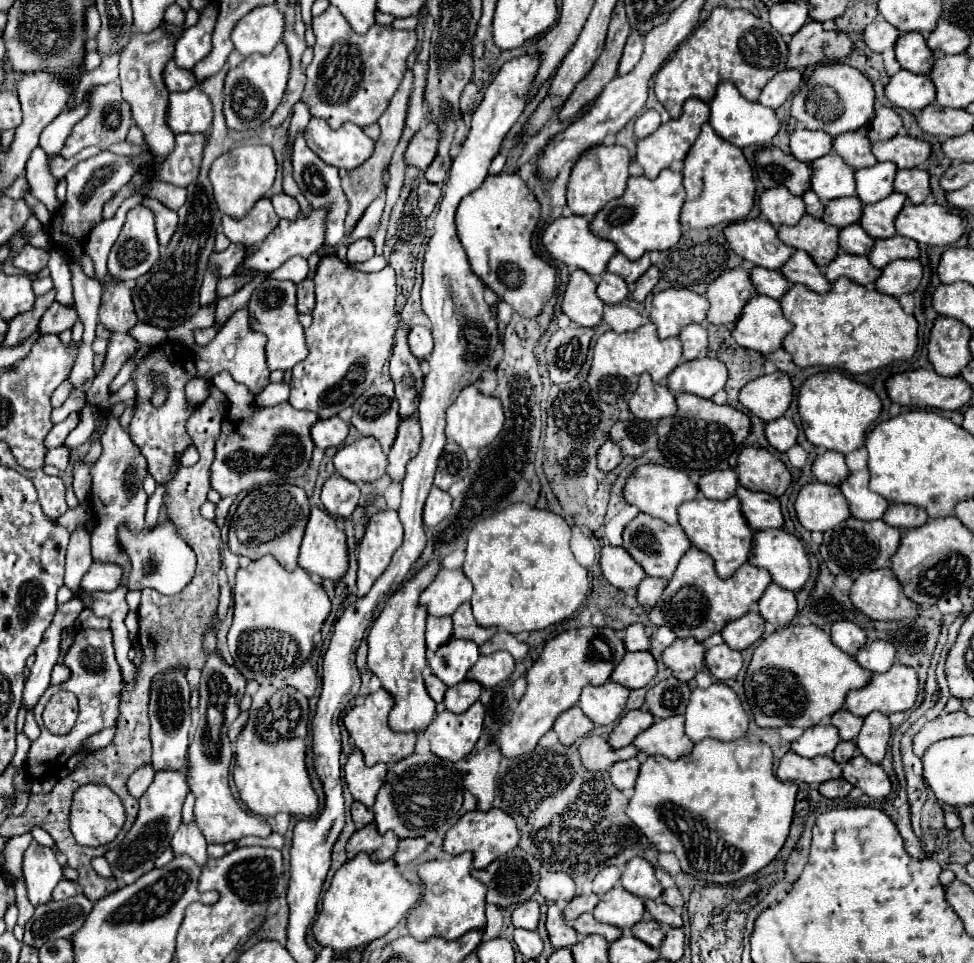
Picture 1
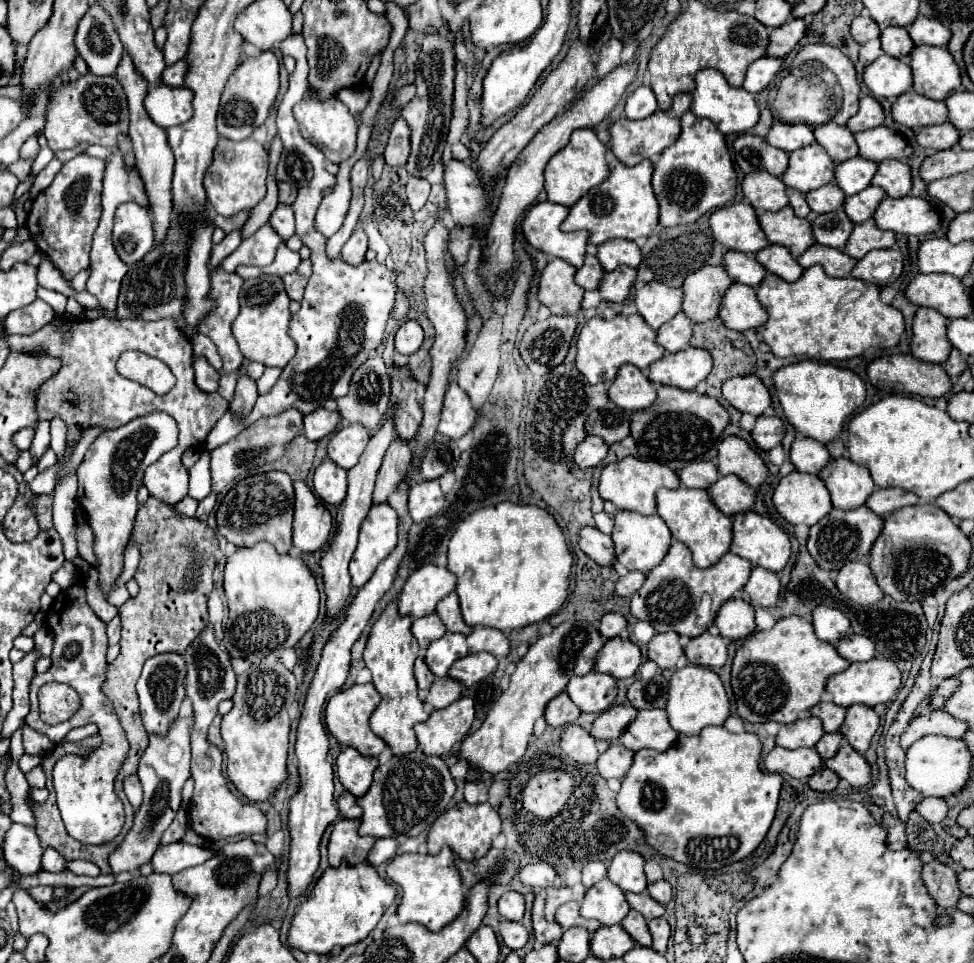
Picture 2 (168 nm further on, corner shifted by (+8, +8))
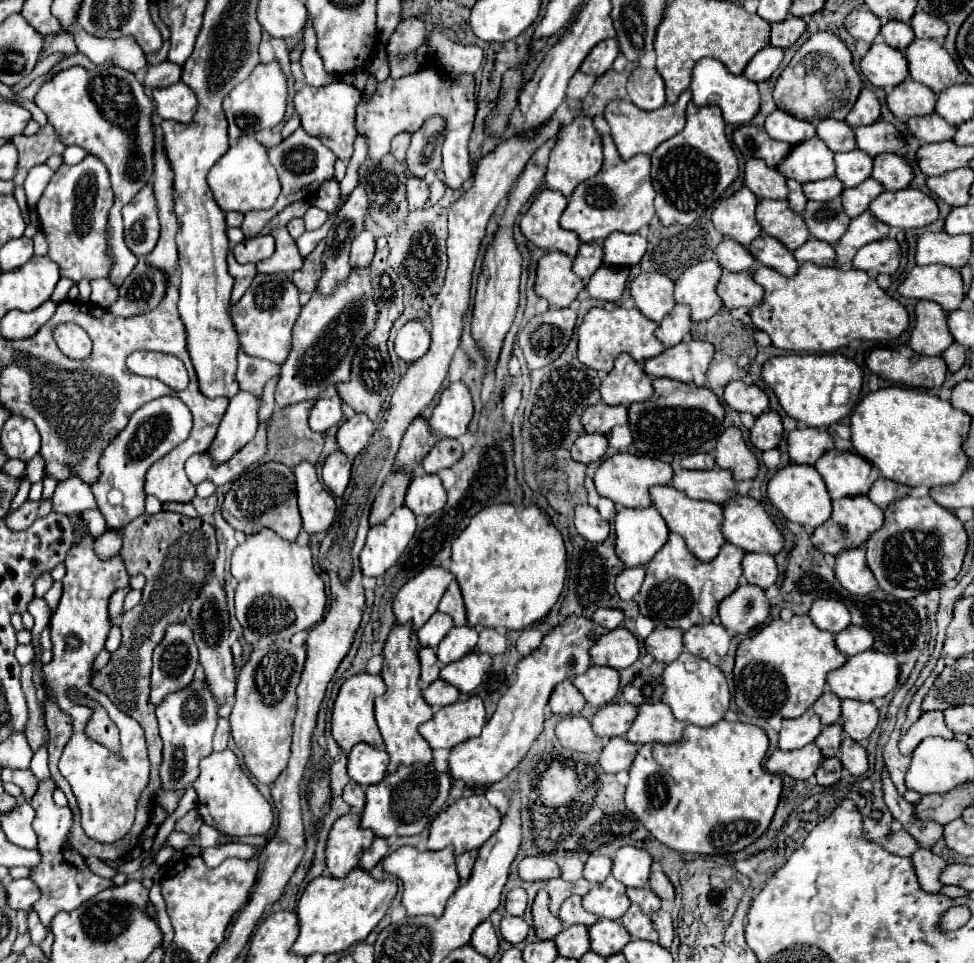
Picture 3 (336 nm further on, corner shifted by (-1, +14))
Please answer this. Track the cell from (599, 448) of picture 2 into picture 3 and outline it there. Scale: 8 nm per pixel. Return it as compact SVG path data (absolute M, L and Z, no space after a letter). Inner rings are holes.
M583 434L575 440L575 444L571 448L571 454L577 462L589 464L589 462L595 462L595 460L603 458L607 446L609 446L609 442L603 434Z

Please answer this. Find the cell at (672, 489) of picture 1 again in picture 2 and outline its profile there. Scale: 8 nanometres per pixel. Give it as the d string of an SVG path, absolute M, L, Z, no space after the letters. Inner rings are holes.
M622 458L614 464L604 466L598 482L598 492L602 500L612 502L618 510L632 510L642 514L654 514L656 512L656 490L660 488L678 488L680 480L674 470L670 470L666 464L658 464L656 460L638 460L638 458Z

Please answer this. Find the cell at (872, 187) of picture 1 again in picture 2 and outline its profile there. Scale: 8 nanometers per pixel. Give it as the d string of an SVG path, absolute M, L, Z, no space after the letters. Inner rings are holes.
M856 156L850 158L848 162L836 164L834 182L846 196L854 196L870 184L874 174L876 174L876 164Z

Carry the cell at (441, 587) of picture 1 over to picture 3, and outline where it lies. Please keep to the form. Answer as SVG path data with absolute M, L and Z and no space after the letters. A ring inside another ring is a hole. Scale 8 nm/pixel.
M429 566L415 574L393 600L393 610L397 622L413 622L413 630L419 630L433 612L437 612L437 604L443 598L449 582L453 582L453 574L441 566Z

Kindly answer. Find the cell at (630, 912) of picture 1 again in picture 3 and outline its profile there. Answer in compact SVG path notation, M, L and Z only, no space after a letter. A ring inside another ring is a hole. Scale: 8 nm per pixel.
M613 876L605 878L603 884L595 884L589 894L583 896L583 908L601 918L617 920L629 908L629 898L625 894L625 886L617 882Z

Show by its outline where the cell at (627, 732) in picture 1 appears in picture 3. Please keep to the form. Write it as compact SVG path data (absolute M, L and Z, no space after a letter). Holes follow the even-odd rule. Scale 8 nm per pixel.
M607 704L593 716L593 732L601 738L625 736L635 718L637 708L633 704Z

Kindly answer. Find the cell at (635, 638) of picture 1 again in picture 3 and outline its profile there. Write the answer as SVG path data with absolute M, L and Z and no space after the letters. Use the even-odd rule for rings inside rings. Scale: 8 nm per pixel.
M603 608L603 610L597 610L591 620L597 622L599 626L607 628L607 630L615 630L621 626L625 614L621 614L621 610L615 610L615 608Z

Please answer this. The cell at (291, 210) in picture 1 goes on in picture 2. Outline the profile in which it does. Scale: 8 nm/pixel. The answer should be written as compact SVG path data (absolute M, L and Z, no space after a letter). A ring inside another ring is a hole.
M278 204L278 208L272 212L270 222L268 222L280 238L288 240L294 234L294 212L288 204Z

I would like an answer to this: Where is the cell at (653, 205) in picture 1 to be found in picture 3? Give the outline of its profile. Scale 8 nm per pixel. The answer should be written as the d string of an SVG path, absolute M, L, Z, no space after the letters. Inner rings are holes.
M603 136L605 162L597 176L581 182L561 216L561 226L579 234L581 242L603 242L611 232L639 232L655 218L655 190L651 182L651 158L645 154L621 160L611 136Z

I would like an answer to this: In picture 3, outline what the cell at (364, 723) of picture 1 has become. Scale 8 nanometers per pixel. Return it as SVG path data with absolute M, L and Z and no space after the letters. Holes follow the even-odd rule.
M365 672L365 674L357 674L357 676L345 680L345 684L341 686L339 696L335 700L335 708L333 708L333 716L331 716L333 738L343 748L343 752L349 752L359 742L367 742L373 748L385 746L383 738L379 734L379 728L375 724L375 716L373 716L373 702L383 692L385 692L385 682L381 676L373 676L373 674Z

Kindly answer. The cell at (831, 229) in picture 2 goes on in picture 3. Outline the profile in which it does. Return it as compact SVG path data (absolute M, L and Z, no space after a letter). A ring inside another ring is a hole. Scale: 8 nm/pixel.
M835 198L831 202L807 202L803 218L809 226L811 236L829 244L839 242L851 222L851 218L843 210L841 198Z

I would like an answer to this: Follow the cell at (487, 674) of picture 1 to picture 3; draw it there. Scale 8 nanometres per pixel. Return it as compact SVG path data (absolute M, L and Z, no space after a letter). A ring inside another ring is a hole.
M473 652L473 654L467 654L465 658L461 658L461 662L443 666L441 678L447 680L449 684L453 684L455 688L459 688L463 694L469 694L481 684L491 662L493 662L493 658L489 654Z

